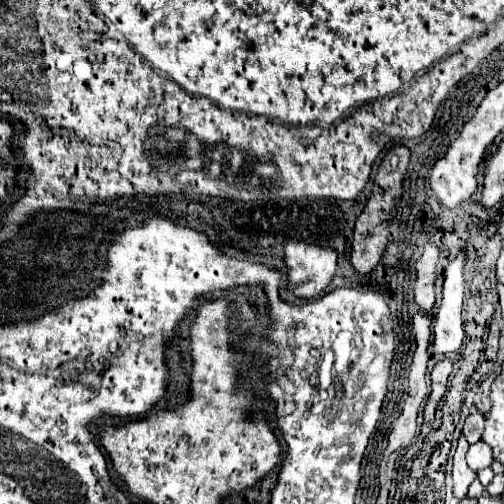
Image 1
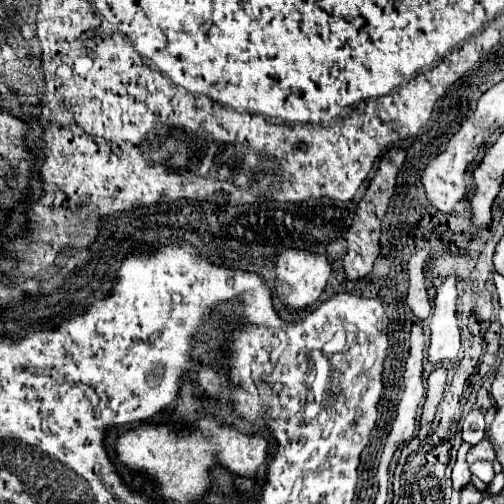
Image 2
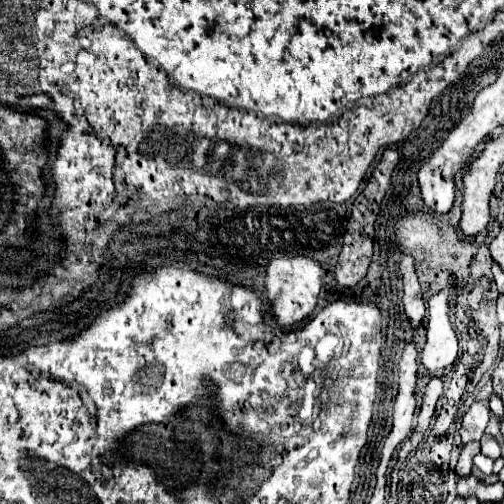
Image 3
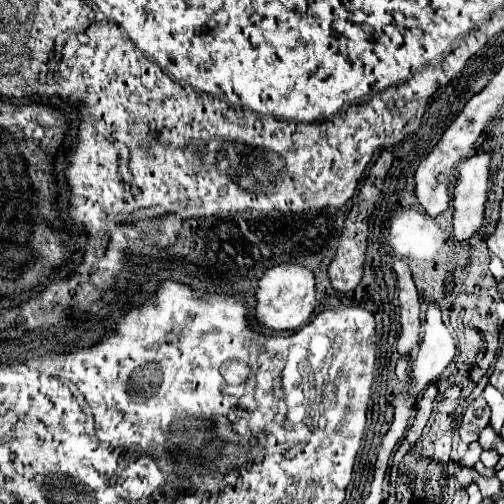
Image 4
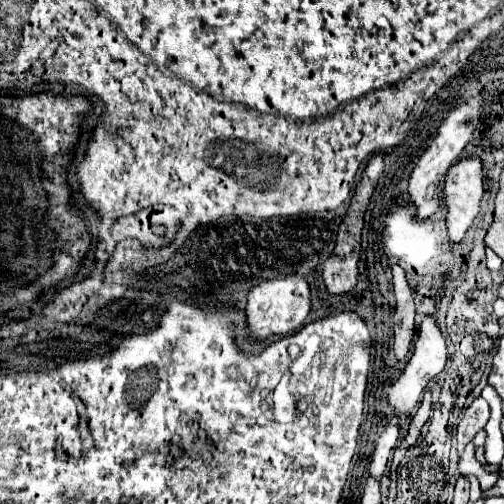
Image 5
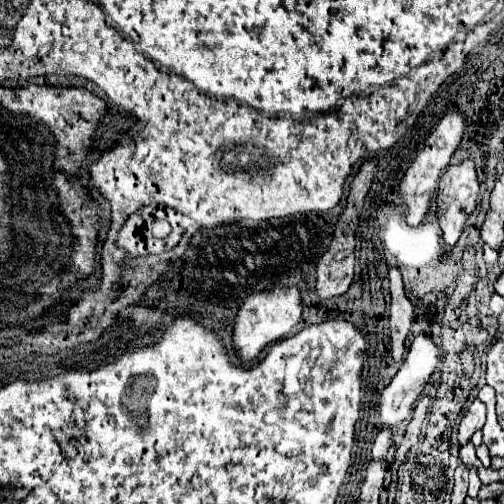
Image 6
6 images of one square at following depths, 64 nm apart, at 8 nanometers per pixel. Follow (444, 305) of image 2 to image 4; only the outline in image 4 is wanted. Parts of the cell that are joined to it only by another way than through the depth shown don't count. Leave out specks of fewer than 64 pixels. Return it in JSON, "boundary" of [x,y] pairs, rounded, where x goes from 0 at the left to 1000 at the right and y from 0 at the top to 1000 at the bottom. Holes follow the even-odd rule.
{"boundary":[[[869,603],[849,607],[837,655],[841,655],[837,683],[829,690],[825,710],[813,718],[810,782],[821,794],[837,782],[833,774],[841,774],[845,762],[873,750],[873,742],[905,706],[905,679],[877,639]]]}

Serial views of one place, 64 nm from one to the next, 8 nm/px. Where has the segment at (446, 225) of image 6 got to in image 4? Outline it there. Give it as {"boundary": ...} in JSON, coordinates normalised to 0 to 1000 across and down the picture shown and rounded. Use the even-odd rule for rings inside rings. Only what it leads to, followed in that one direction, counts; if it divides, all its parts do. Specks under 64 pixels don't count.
{"boundary":[[[944,306],[909,325],[901,405],[901,472],[929,476],[960,444],[960,401],[976,369],[972,306]]]}

